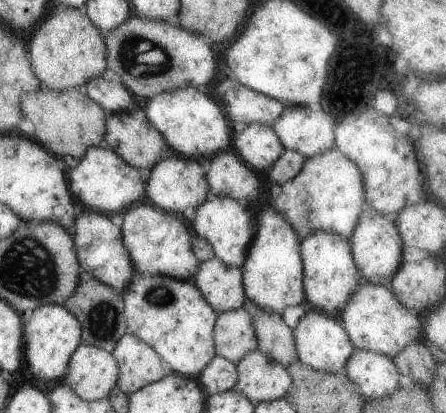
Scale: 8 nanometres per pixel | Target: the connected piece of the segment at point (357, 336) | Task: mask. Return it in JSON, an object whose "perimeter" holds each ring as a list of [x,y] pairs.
{"perimeter":[[[363,279],[337,318],[355,348],[374,351],[391,358],[406,345],[423,339],[422,316],[416,310],[404,307],[389,286],[374,285]]]}

